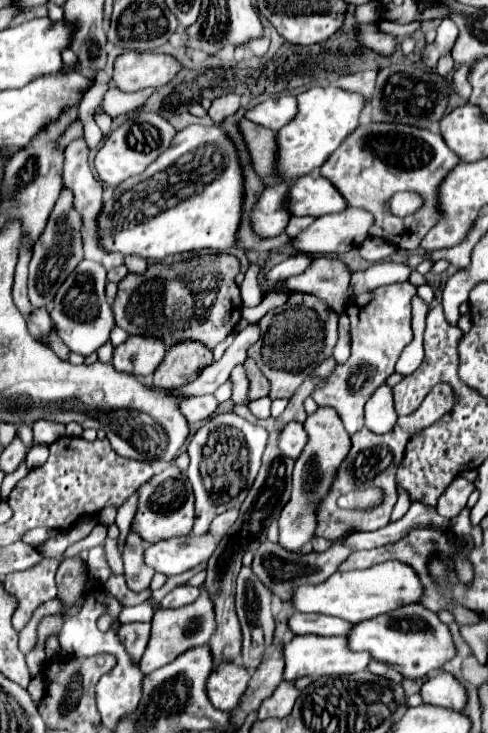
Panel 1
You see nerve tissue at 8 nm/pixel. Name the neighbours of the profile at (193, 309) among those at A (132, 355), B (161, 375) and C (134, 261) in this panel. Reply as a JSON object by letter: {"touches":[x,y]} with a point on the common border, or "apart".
{"A":{"touches":[151,335]},"B":{"touches":[194,340]},"C":{"touches":[140,273]}}

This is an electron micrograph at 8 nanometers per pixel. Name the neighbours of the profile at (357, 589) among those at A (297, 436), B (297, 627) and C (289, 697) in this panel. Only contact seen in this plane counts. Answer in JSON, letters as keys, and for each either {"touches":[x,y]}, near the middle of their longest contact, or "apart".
{"A":"apart","B":{"touches":[327,615]},"C":"apart"}

